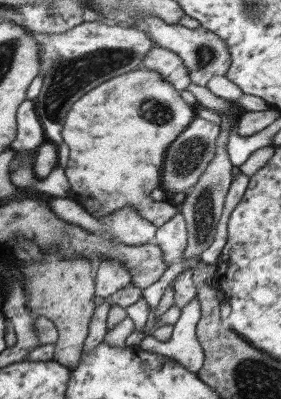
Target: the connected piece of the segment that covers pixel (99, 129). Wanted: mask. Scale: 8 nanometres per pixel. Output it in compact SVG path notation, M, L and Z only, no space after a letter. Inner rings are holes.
M139 69L111 78L84 94L68 112L64 130L60 132L63 142L70 148L70 160L65 170L71 186L72 198L84 206L93 217L106 217L122 208L138 209L139 213L157 227L168 222L181 212L180 205L168 201L156 202L150 191L161 186L161 170L168 147L183 133L196 117L195 108L190 107L180 96L180 92L156 71Z

